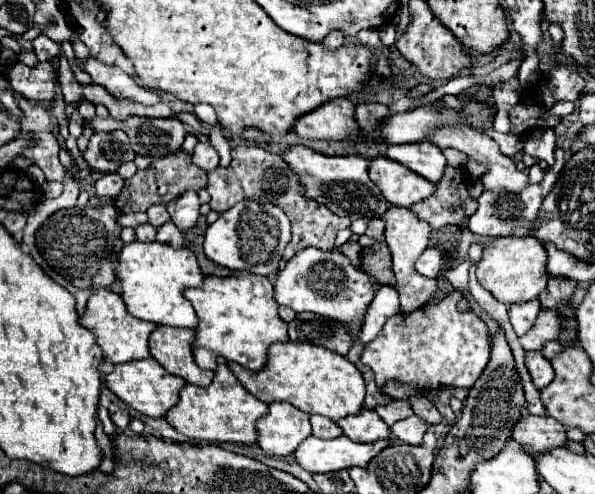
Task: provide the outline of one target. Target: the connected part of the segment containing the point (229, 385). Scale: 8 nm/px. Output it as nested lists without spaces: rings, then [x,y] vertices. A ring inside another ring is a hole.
[[[217,360],[215,378],[207,388],[185,384],[179,392],[181,400],[173,410],[165,414],[165,420],[181,434],[191,440],[209,440],[209,442],[235,442],[235,444],[253,444],[257,440],[255,422],[267,412],[267,404],[249,394],[239,380],[227,368],[227,360]]]

